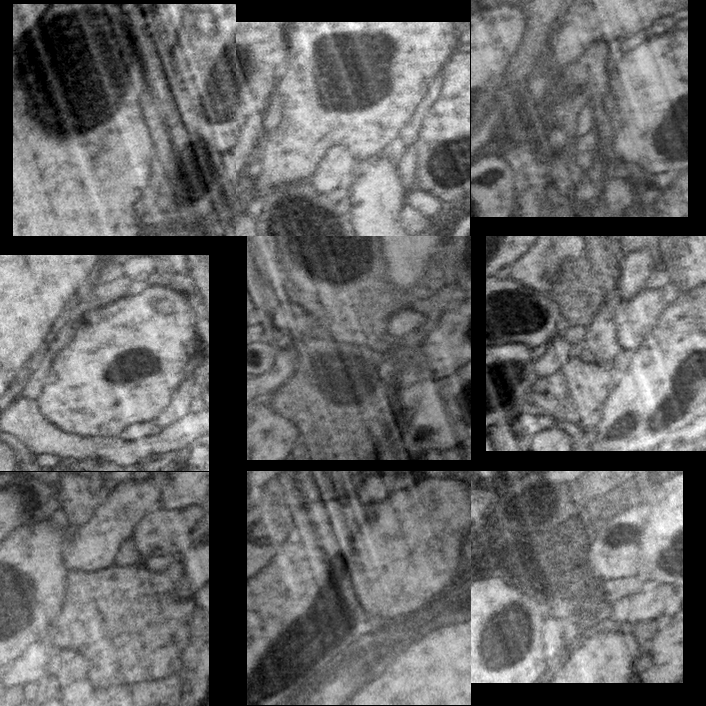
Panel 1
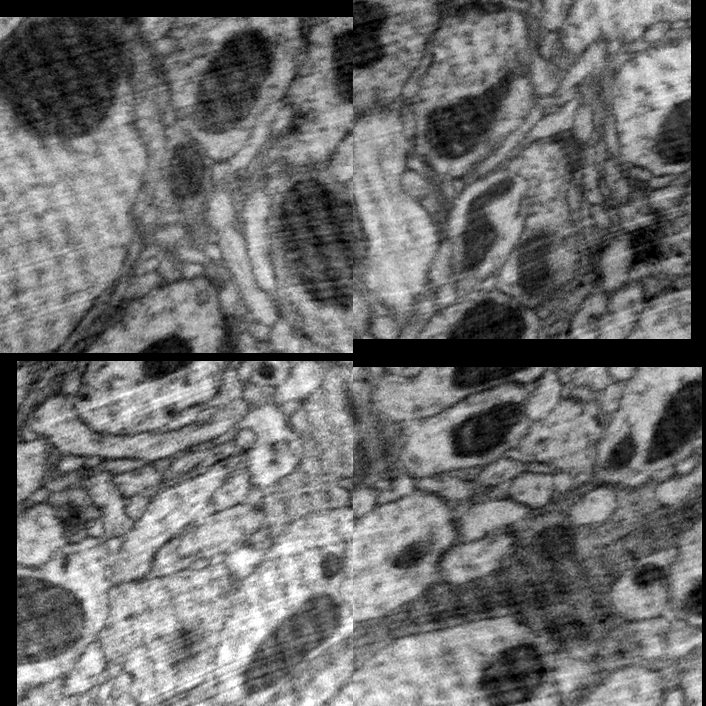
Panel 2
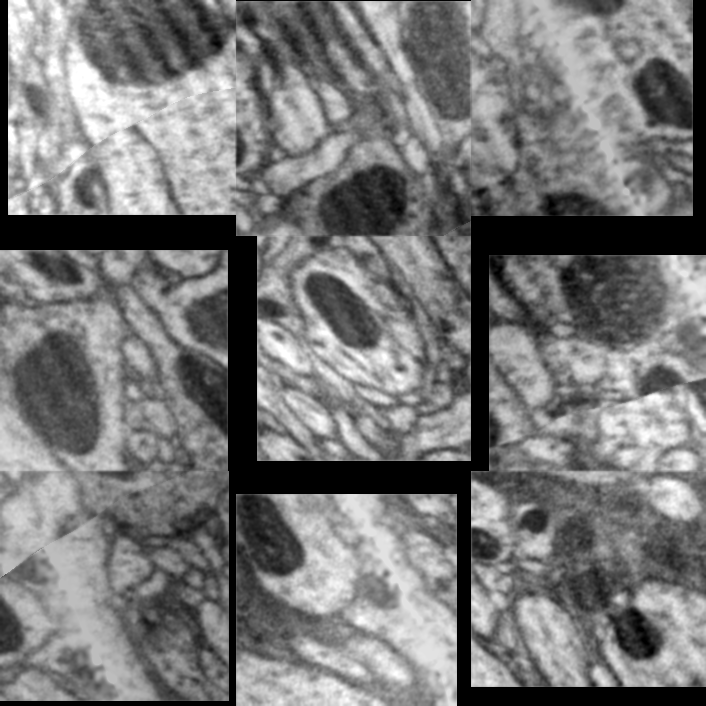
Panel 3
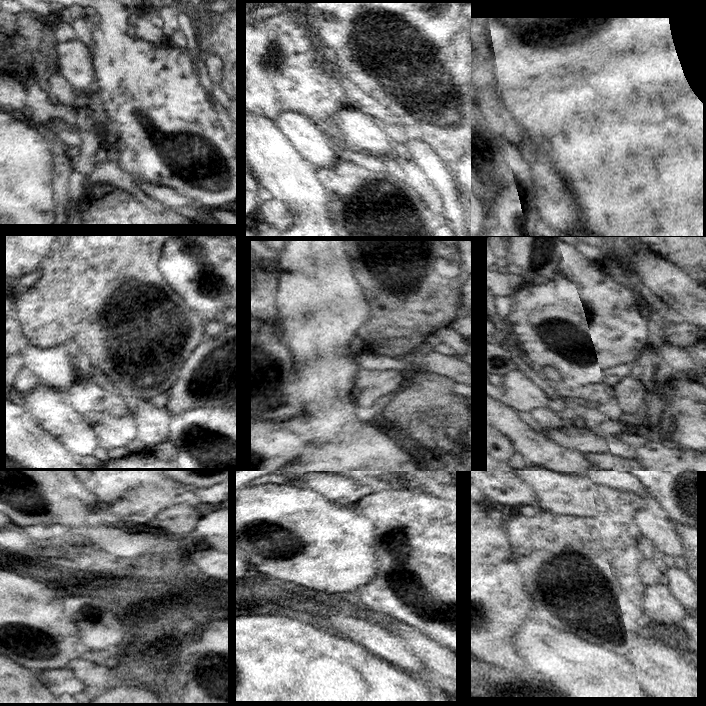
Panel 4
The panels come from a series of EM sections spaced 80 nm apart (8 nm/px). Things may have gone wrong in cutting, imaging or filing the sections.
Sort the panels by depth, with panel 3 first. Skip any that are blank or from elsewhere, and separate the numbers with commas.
3, 4, 2, 1

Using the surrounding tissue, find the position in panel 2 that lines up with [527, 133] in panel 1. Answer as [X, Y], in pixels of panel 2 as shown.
[534, 142]

